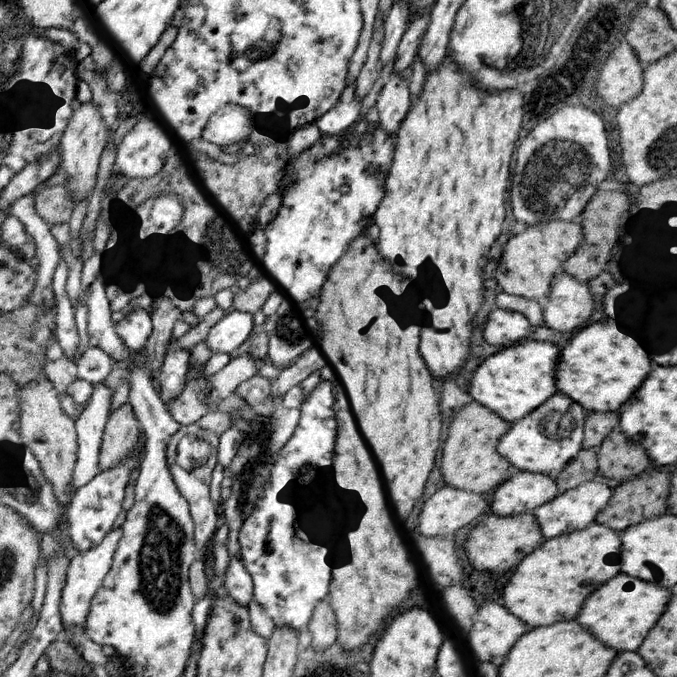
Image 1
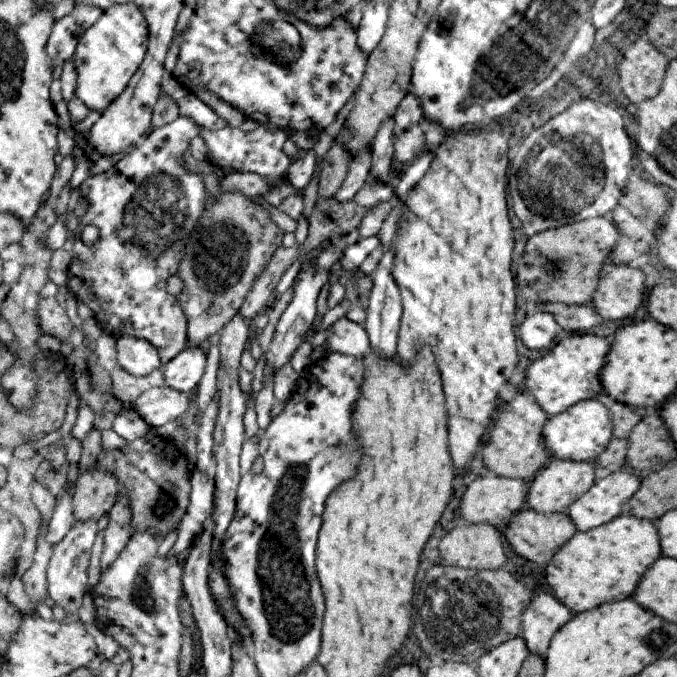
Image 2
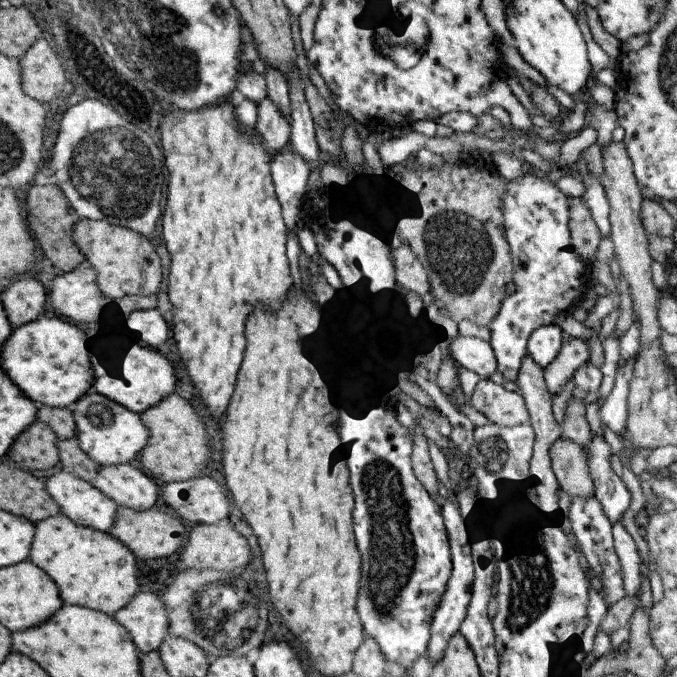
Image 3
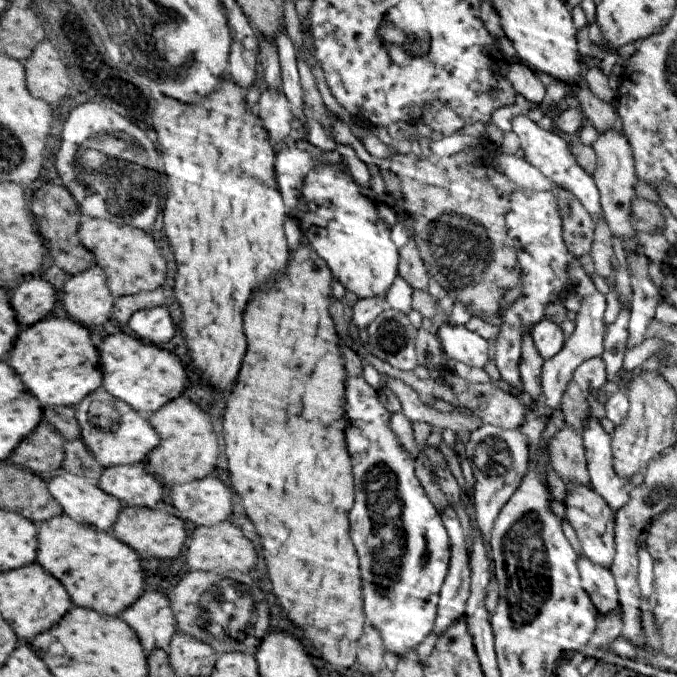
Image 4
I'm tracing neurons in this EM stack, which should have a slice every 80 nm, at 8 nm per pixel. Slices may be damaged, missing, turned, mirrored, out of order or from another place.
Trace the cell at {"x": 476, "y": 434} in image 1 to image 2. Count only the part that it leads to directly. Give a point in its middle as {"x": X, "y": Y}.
{"x": 518, "y": 449}

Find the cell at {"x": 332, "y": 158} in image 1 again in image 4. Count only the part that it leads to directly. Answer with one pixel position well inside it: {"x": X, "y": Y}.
{"x": 340, "y": 222}

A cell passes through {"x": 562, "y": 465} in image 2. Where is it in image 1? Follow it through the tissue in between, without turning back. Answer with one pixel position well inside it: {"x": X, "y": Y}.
{"x": 524, "y": 493}

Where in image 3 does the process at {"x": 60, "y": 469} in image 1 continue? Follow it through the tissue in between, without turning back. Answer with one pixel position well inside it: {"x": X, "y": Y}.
{"x": 652, "y": 419}

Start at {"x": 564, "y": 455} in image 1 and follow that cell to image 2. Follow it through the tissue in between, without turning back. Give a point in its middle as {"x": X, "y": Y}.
{"x": 581, "y": 433}

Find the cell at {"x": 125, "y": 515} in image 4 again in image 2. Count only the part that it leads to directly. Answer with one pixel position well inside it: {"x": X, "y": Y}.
{"x": 534, "y": 536}

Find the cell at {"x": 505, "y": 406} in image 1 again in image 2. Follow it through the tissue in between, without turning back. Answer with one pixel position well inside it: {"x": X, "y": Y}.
{"x": 570, "y": 373}

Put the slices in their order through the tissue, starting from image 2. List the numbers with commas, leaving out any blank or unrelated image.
2, 3, 4, 1

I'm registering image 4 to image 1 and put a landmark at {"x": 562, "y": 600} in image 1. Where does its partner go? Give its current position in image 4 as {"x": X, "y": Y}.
{"x": 97, "y": 590}

